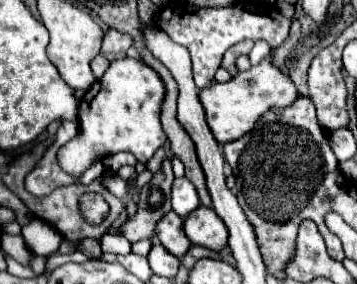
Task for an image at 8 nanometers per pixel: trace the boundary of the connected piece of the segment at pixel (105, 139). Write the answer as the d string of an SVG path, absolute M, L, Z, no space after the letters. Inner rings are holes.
M118 58L106 74L84 94L78 112L80 132L58 150L58 164L74 178L80 178L94 162L102 162L116 152L132 152L138 162L148 162L166 142L160 124L164 86L160 76L142 60Z

